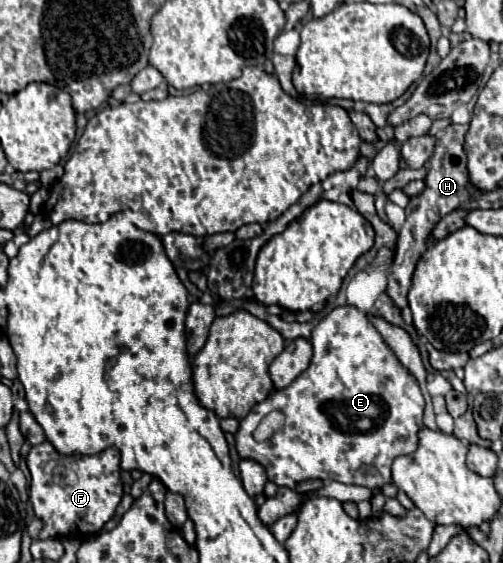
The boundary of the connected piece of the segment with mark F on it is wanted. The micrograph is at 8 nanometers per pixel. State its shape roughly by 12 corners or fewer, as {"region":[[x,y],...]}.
{"region":[[30,448],[42,540],[86,540],[120,504],[120,454]]}

